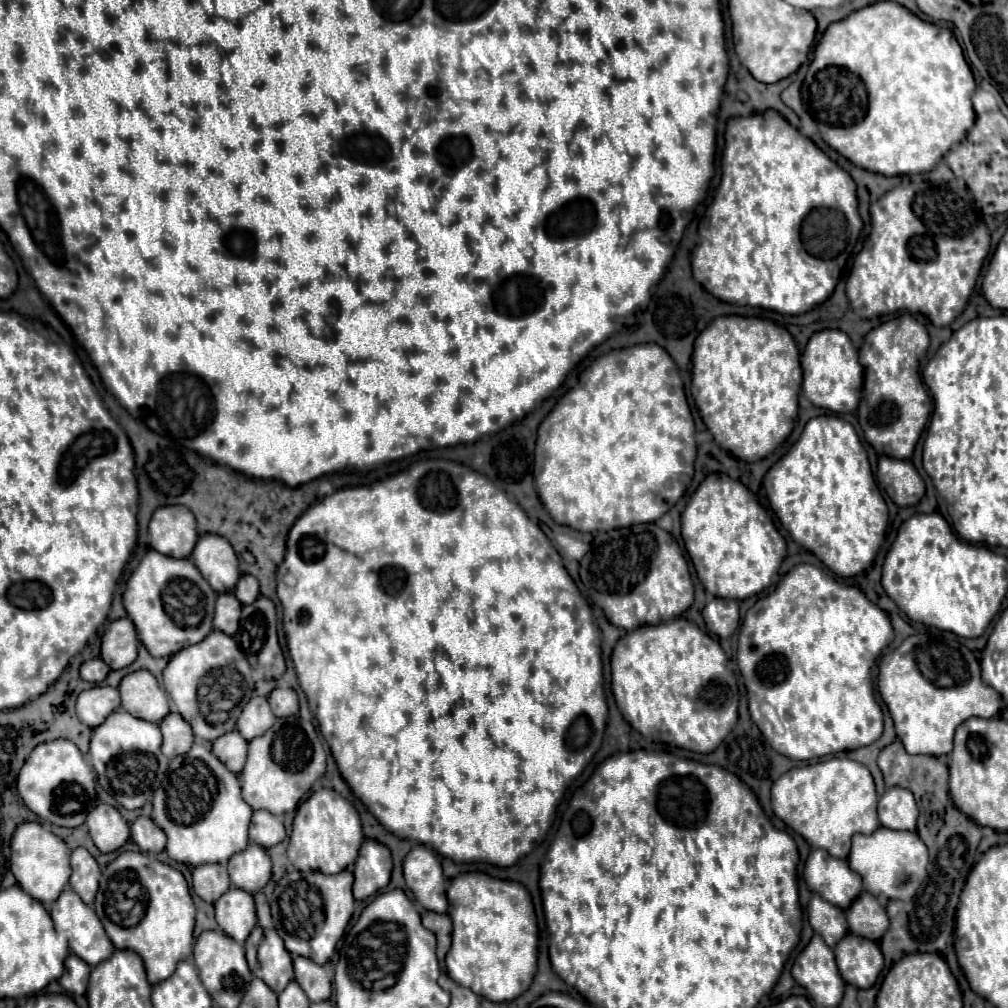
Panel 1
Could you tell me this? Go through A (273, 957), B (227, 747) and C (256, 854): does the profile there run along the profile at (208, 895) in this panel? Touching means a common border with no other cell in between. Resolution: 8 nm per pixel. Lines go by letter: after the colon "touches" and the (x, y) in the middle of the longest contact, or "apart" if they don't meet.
A: apart
B: apart
C: touches (228, 874)

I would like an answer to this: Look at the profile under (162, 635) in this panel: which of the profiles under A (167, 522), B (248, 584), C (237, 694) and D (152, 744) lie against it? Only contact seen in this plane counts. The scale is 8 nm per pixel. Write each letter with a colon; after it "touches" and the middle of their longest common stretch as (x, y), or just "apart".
A: touches (167, 555)
B: apart
C: touches (191, 645)
D: apart

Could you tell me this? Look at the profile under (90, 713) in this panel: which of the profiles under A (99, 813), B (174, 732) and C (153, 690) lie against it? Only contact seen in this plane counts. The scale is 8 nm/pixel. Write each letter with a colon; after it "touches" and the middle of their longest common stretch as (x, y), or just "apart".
A: apart
B: apart
C: touches (120, 697)

